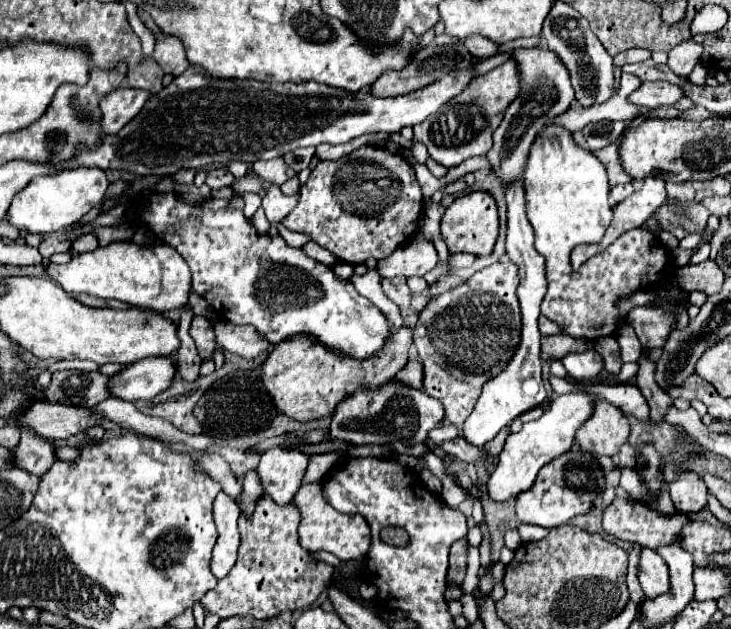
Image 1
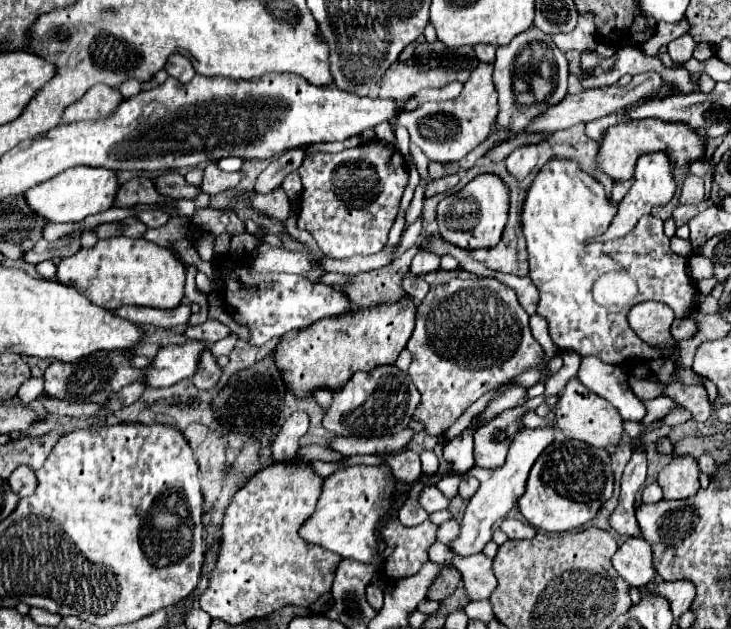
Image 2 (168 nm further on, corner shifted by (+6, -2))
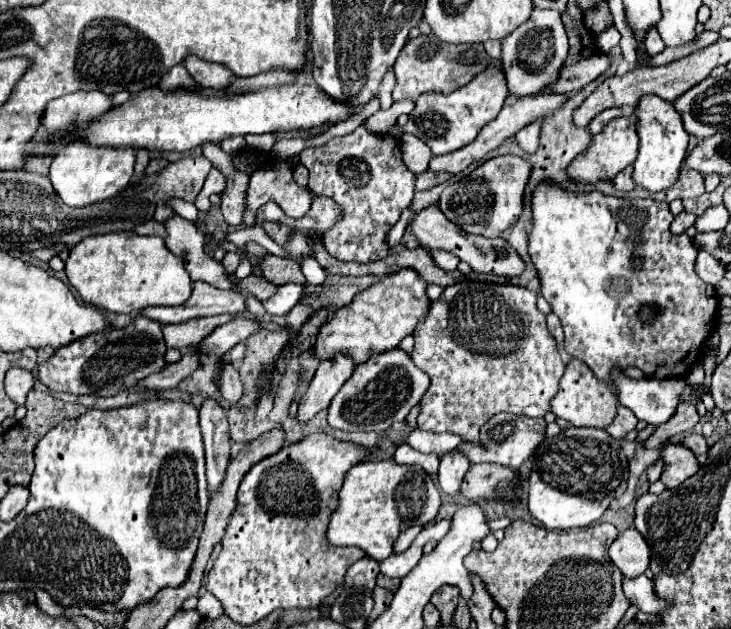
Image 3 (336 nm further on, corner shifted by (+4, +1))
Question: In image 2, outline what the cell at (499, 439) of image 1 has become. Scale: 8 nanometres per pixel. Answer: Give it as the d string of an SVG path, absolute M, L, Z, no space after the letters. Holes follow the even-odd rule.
M548 393L534 397L526 401L522 407L514 407L498 417L494 417L490 423L478 427L478 439L474 441L474 459L476 467L486 469L498 469L506 461L508 447L514 439L514 435L522 429L520 419L528 411L534 411L540 403L544 403Z

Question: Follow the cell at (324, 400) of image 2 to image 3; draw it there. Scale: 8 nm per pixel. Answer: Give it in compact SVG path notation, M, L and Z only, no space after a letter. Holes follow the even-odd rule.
M336 356L332 360L320 362L308 392L302 396L296 412L296 422L306 424L310 418L314 418L320 410L326 410L332 402L332 398L340 392L344 382L352 376L354 362L348 356Z

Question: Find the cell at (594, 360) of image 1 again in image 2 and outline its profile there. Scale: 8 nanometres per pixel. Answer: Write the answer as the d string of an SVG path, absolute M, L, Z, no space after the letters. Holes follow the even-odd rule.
M584 357L578 379L596 395L608 399L620 411L624 421L640 423L644 419L644 401L630 391L628 377L622 367L602 363L598 357Z

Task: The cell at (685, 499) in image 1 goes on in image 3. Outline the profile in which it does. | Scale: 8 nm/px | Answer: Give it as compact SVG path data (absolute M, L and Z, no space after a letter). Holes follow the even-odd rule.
M666 444L662 450L662 458L664 458L664 472L660 480L666 484L666 488L680 486L684 480L692 478L700 470L694 452L682 444L680 446Z

